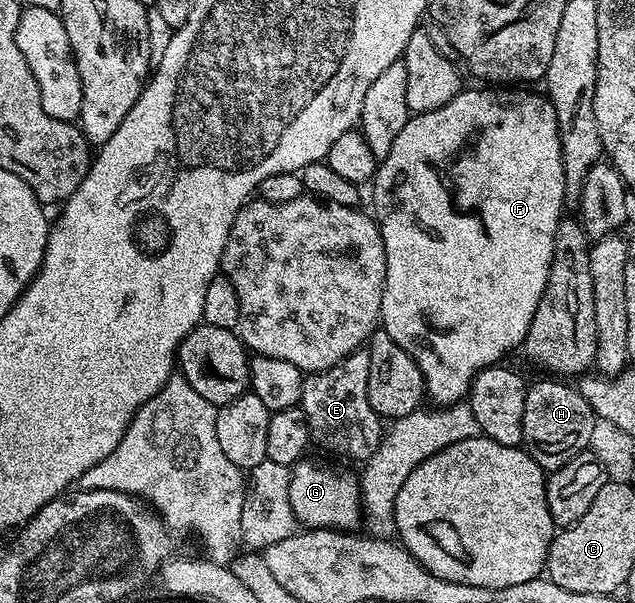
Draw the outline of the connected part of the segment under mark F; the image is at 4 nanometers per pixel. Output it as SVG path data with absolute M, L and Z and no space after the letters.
M463 89L458 92L456 97L452 97L452 101L448 101L448 105L444 105L440 109L432 109L423 115L411 114L410 119L404 125L404 129L400 129L400 134L396 137L396 142L392 144L392 150L389 151L388 157L384 157L378 165L377 171L374 172L372 180L372 188L374 187L374 211L373 218L378 224L378 232L382 238L384 245L384 253L386 254L386 284L384 285L384 293L382 294L382 317L380 320L381 330L388 333L388 337L392 337L392 341L396 341L396 345L400 345L400 349L404 349L404 353L408 353L412 357L412 361L416 361L416 365L420 369L420 373L424 377L424 385L426 386L426 395L429 402L434 405L449 405L451 403L463 402L470 394L470 386L472 381L477 377L478 373L485 367L493 367L501 364L502 359L509 351L514 351L523 346L528 333L528 325L532 325L532 317L536 313L536 305L540 305L540 297L544 293L544 289L548 285L548 273L552 265L552 253L554 252L554 234L556 233L556 225L564 217L565 202L565 183L563 181L563 165L562 165L562 146L560 145L560 135L558 126L556 125L556 115L550 104L550 100L545 94L538 93L533 95L530 89L486 89L490 91L469 91Z

